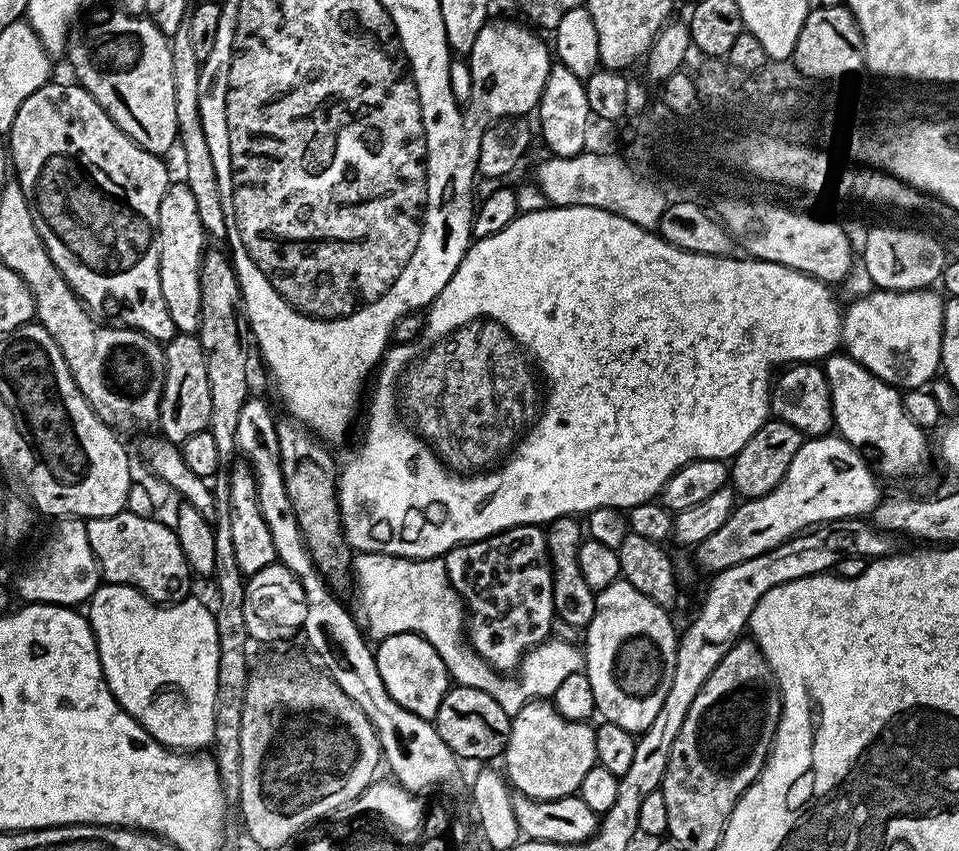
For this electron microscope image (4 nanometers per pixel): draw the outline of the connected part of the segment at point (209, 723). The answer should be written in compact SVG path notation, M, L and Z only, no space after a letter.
M104 582L88 600L86 615L96 636L96 649L108 689L121 708L167 748L207 749L215 738L215 699L218 691L219 640L213 609L208 609L195 598L180 600L176 604L154 604L137 588Z

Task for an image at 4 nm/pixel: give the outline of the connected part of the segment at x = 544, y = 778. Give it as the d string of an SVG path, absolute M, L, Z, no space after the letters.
M532 700L512 717L510 738L502 757L502 768L509 785L519 795L528 796L531 800L557 800L563 796L577 795L582 786L582 778L586 778L586 774L597 767L595 737L596 729L591 723L567 720L562 718L562 714L558 714L555 704L548 700Z

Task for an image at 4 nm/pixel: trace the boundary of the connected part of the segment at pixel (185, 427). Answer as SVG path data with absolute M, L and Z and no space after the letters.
M177 334L163 345L164 389L160 395L159 435L177 446L190 434L205 431L210 422L210 382L206 378L206 358L196 334Z

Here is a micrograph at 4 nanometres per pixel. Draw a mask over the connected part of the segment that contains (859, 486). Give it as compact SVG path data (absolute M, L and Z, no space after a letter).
M838 434L805 439L784 481L762 498L737 503L730 518L726 518L726 526L710 534L706 542L695 545L696 560L704 564L708 574L715 574L746 562L746 558L758 558L758 554L766 554L792 537L832 520L867 517L882 499L879 482L860 451Z

